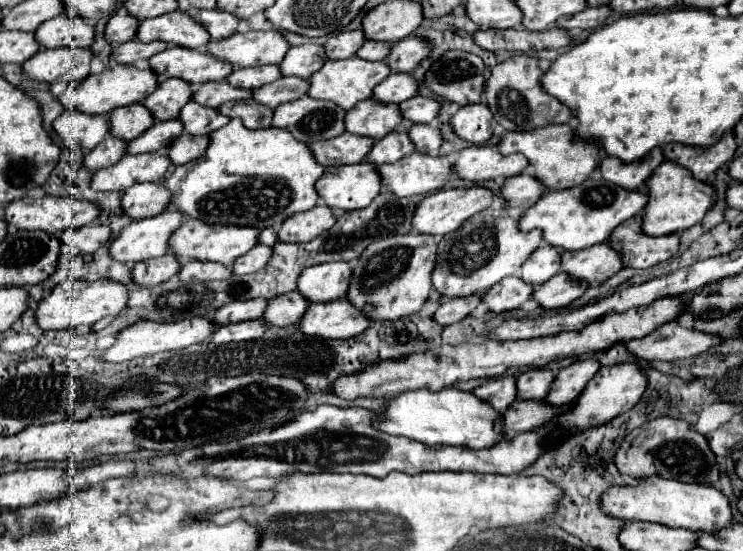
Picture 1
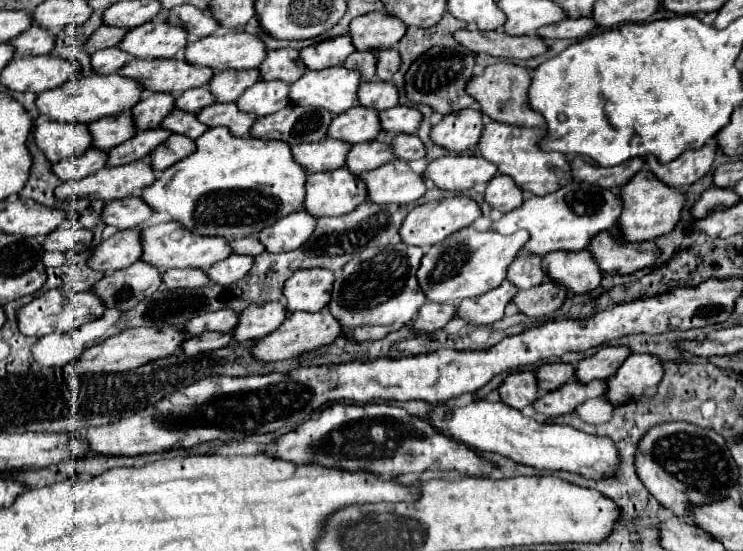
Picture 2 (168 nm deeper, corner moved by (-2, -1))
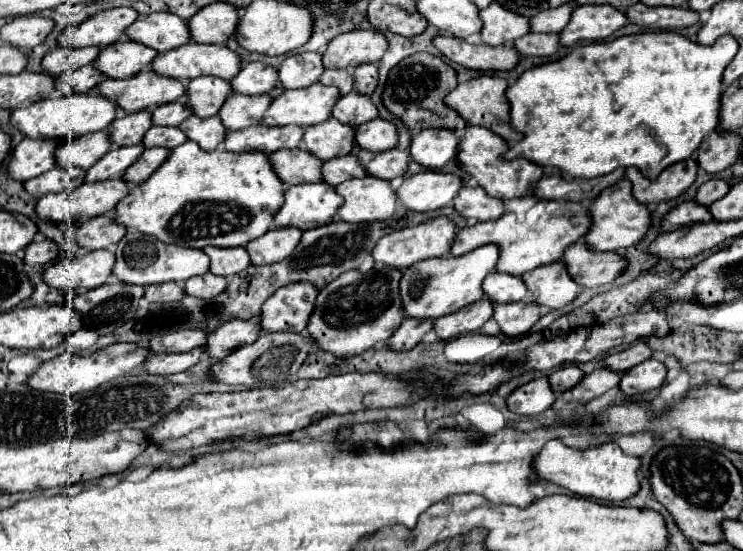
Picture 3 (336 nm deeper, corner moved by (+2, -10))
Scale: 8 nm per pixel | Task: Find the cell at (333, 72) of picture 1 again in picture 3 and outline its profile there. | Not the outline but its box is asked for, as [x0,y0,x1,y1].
[262,83,340,125]

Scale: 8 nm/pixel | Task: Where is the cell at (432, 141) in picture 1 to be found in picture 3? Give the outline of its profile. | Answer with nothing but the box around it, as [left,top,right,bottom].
[366,149,410,179]

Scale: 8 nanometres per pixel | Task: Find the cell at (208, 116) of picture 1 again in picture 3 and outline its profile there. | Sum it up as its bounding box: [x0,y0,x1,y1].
[142,125,188,149]

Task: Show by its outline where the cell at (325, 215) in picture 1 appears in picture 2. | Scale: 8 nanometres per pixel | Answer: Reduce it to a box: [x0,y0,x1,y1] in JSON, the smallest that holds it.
[258,210,316,254]

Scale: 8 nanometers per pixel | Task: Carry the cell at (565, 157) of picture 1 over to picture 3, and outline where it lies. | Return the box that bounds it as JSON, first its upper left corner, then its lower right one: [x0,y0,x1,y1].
[458,127,544,199]

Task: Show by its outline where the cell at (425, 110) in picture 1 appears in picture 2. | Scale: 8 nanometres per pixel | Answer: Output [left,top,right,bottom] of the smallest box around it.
[380,106,422,134]

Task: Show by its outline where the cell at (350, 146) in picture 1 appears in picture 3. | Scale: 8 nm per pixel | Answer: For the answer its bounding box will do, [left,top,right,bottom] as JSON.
[270,149,324,185]

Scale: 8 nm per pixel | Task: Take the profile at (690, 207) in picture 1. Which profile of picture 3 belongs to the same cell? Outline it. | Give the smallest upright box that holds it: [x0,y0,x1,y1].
[586,179,652,251]

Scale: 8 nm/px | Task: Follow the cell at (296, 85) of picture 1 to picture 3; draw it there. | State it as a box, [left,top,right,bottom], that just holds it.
[220,93,272,129]

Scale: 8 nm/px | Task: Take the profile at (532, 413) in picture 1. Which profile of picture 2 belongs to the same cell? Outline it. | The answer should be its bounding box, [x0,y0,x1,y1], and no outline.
[534,380,606,416]

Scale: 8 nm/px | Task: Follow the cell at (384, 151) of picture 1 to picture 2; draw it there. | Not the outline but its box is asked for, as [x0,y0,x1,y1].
[346,142,394,174]

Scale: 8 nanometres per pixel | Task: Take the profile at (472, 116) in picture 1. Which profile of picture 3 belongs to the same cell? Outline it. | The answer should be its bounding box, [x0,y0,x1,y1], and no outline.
[412,129,460,169]

